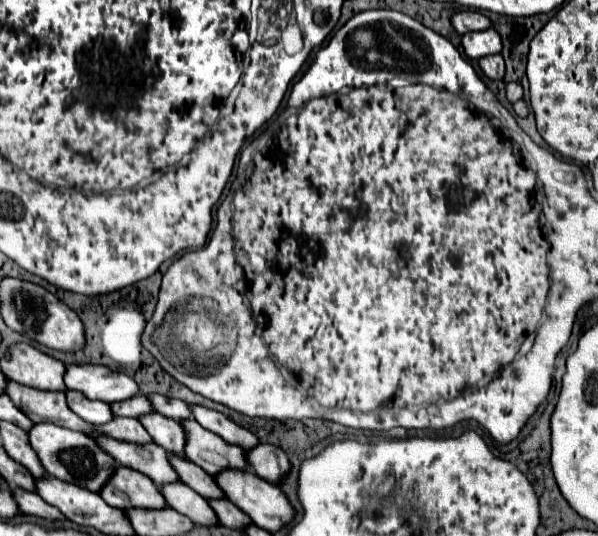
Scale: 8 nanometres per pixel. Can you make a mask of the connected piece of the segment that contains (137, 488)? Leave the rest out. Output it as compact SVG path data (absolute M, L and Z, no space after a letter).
M116 467L112 477L100 489L100 497L116 507L116 509L130 509L130 507L146 507L146 509L160 509L166 507L160 489L154 485L152 479L142 475L140 471L128 467Z

